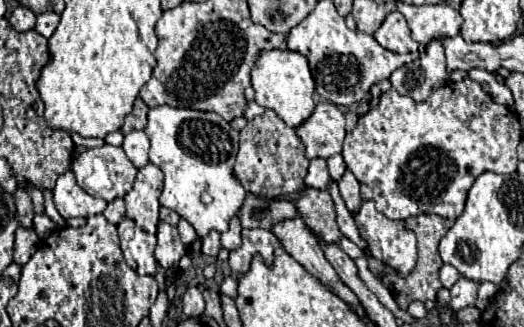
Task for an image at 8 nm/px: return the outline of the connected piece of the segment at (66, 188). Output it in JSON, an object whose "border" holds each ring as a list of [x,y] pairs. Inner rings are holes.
{"border":[[[66,171],[58,177],[56,187],[52,189],[54,203],[60,215],[66,217],[92,217],[106,209],[106,201],[100,197],[88,195],[78,183],[72,171]]]}

